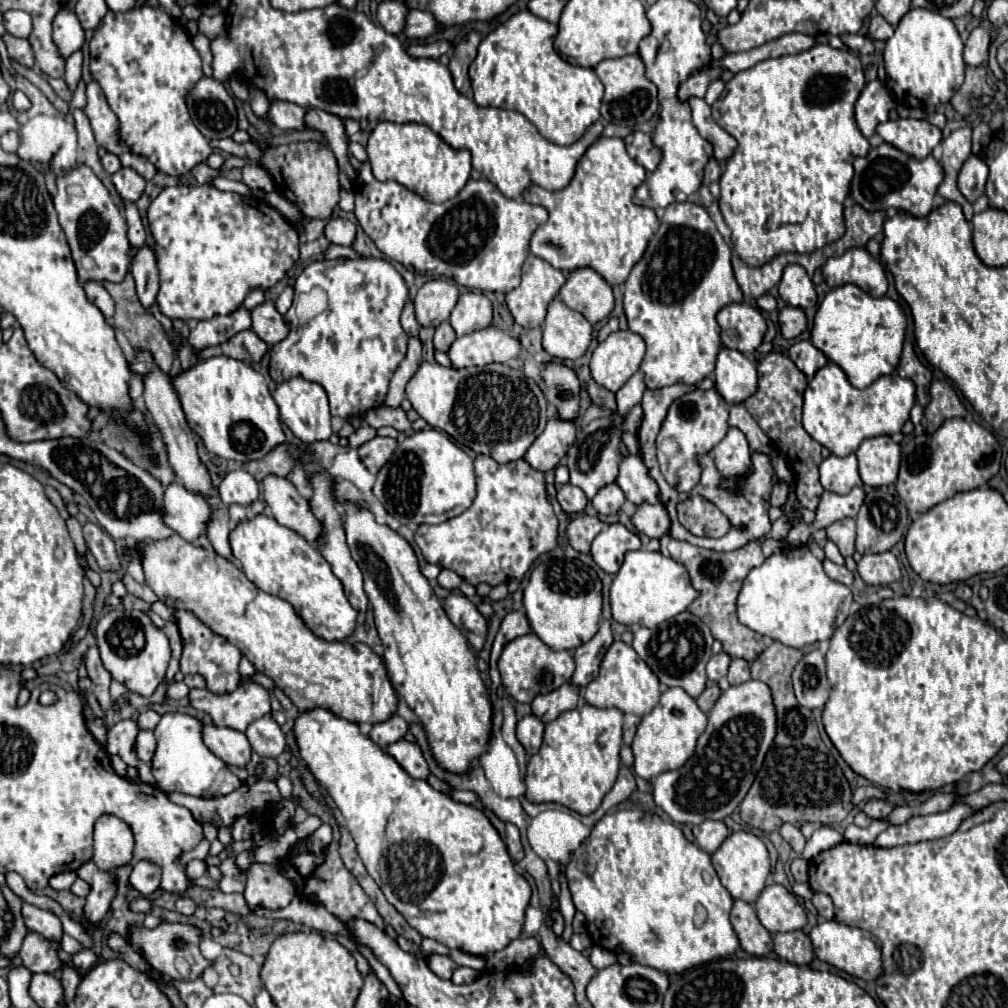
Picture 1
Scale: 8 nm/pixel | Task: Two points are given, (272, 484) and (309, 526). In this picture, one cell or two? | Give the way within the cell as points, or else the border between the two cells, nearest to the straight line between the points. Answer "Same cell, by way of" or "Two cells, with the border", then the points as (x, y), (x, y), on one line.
Same cell, by way of (292, 521)

